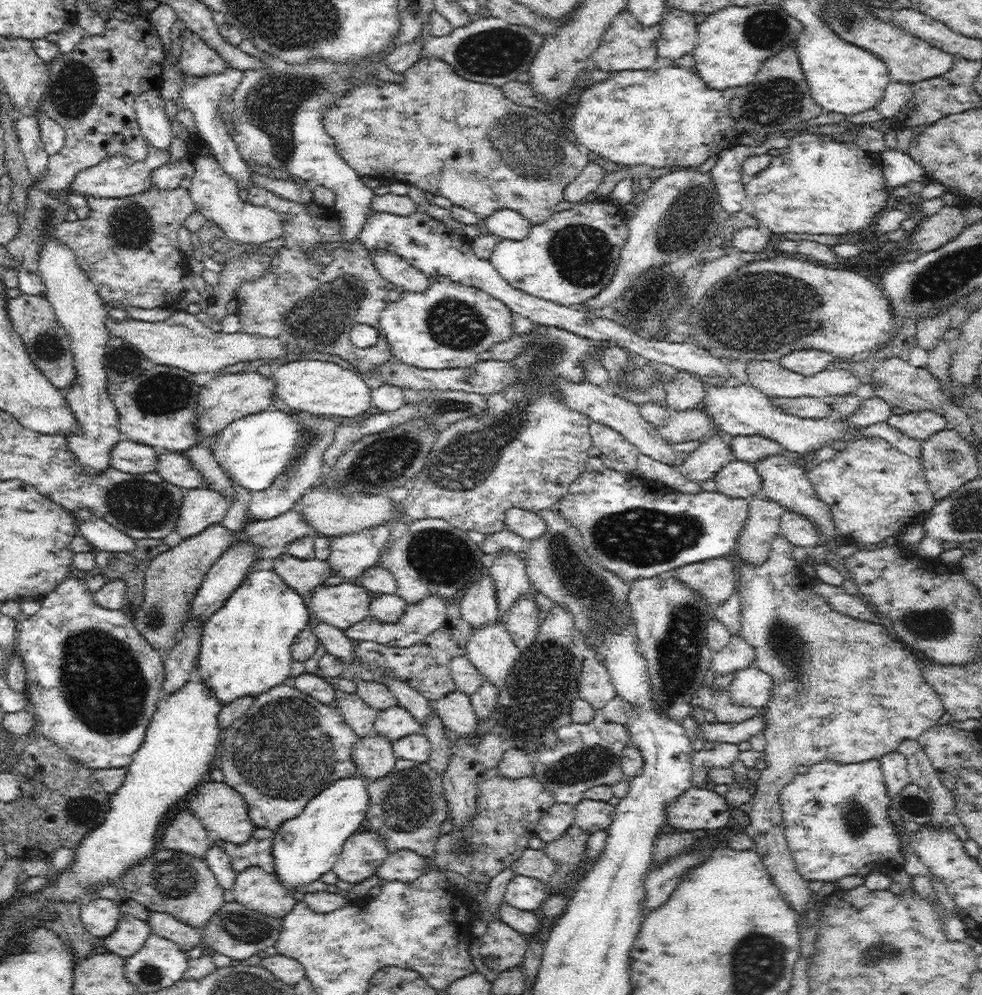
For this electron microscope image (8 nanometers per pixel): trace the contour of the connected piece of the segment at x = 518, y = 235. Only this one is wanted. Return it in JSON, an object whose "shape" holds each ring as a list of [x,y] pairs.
{"shape":[[[502,209],[485,219],[490,234],[500,239],[520,240],[526,238],[532,230],[533,223],[524,219],[516,210]]]}

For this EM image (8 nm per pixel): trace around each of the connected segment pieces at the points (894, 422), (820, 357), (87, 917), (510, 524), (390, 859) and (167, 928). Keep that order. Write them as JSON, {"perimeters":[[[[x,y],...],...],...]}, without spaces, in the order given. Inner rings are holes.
{"perimeters":[[[[924,409],[906,412],[903,415],[892,414],[886,423],[920,441],[930,438],[934,433],[944,430],[947,426],[946,419],[940,414]]],[[[810,348],[790,352],[780,359],[778,364],[788,368],[793,373],[798,373],[806,377],[813,376],[829,368],[834,358],[831,352]]],[[[100,897],[81,907],[80,918],[88,932],[103,940],[116,928],[121,915],[117,901]]],[[[510,508],[505,512],[505,527],[532,542],[546,532],[545,520],[539,512],[526,511],[522,508]]],[[[403,849],[390,853],[386,857],[386,860],[384,860],[377,870],[377,876],[381,880],[412,882],[420,878],[427,870],[424,856]]],[[[150,912],[148,921],[154,934],[175,942],[184,952],[196,948],[202,941],[199,929],[180,922],[167,912]]]]}

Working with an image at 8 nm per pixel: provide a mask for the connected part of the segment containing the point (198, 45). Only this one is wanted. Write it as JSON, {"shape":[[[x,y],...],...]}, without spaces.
{"shape":[[[189,29],[182,30],[181,54],[178,64],[190,76],[208,76],[227,69],[229,64],[201,36]]]}

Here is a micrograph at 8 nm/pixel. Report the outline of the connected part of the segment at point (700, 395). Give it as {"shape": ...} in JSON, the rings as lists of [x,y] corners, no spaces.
{"shape":[[[678,371],[665,382],[667,406],[674,411],[683,411],[702,406],[707,389],[703,380],[685,371]]]}

